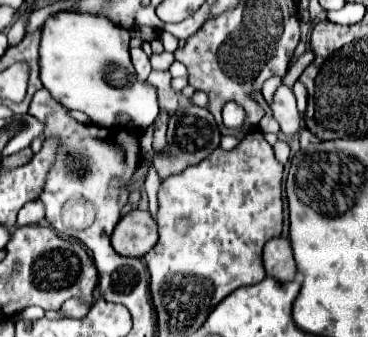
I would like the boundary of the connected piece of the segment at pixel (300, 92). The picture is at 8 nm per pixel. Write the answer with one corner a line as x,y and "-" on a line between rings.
297,81
293,85
293,91
295,91
295,97
297,97
297,109
301,113
305,113
305,107
307,107
307,89
305,89
305,85
301,81

